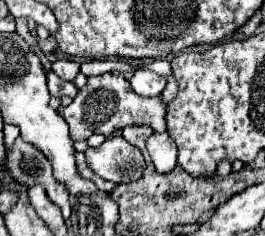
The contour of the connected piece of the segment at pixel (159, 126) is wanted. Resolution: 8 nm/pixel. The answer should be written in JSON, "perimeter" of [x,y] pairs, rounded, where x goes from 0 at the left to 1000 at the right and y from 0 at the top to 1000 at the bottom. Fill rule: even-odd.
{"perimeter":[[[430,309],[340,326],[332,360],[294,386],[279,428],[257,453],[219,462],[219,479],[257,521],[264,581],[279,597],[325,597],[355,564],[415,581],[430,555],[468,547],[483,530],[558,530],[596,564],[626,555],[626,445],[611,436],[611,411],[513,403],[468,326]]]}

